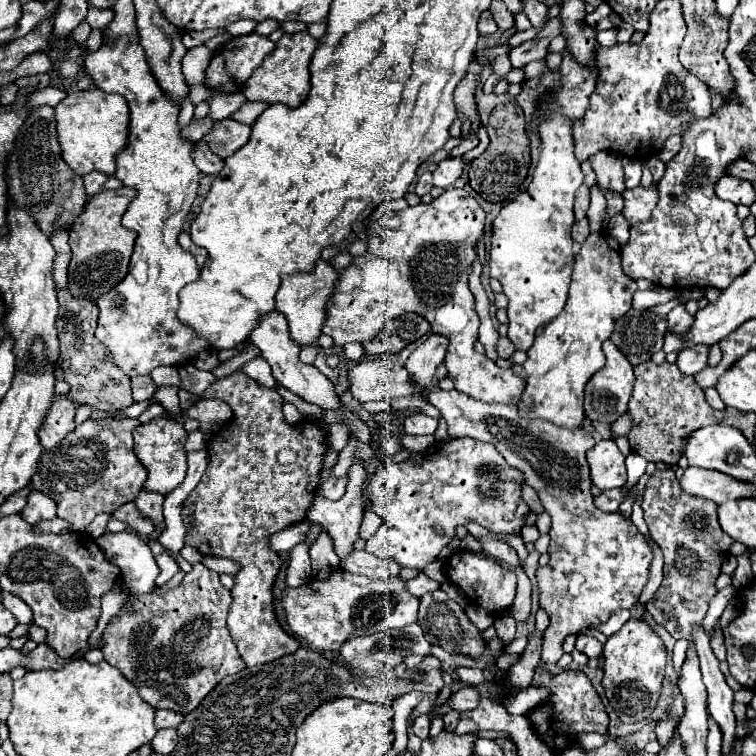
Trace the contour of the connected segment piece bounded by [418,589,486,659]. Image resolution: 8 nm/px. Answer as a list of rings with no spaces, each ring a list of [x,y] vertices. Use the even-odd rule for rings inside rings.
[[[438,589],[432,593],[424,593],[420,599],[420,615],[418,615],[418,623],[424,629],[424,637],[430,645],[438,645],[450,653],[460,653],[460,655],[468,655],[472,659],[478,659],[484,655],[484,639],[480,637],[478,629],[472,625],[472,621],[466,617],[464,609],[454,603],[448,601],[448,595]]]

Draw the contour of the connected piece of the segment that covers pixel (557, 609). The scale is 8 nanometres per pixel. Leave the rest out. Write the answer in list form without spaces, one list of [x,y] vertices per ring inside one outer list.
[[[390,355],[378,357],[376,361],[360,361],[354,365],[348,373],[350,381],[350,391],[354,399],[360,403],[366,401],[392,401],[396,397],[410,397],[410,395],[422,395],[426,401],[430,401],[434,407],[440,409],[442,417],[448,423],[448,435],[450,437],[472,437],[478,441],[492,443],[502,457],[512,465],[518,467],[524,473],[526,485],[534,487],[544,511],[552,517],[552,527],[550,527],[550,561],[546,567],[540,567],[536,571],[538,577],[538,589],[540,589],[540,607],[546,609],[550,617],[550,627],[544,633],[544,645],[542,645],[542,655],[540,661],[544,665],[554,665],[562,657],[562,641],[566,635],[576,635],[588,625],[598,625],[604,623],[614,611],[618,609],[630,609],[638,597],[642,587],[648,581],[648,571],[652,563],[652,549],[642,537],[642,533],[636,529],[636,525],[624,517],[620,511],[614,513],[604,513],[594,507],[592,495],[590,495],[590,473],[588,473],[588,463],[586,463],[586,451],[596,443],[594,437],[586,429],[570,431],[564,427],[558,427],[550,421],[542,419],[526,419],[518,413],[516,405],[494,405],[494,403],[484,403],[476,401],[464,393],[458,393],[456,389],[444,391],[440,387],[432,387],[430,391],[424,391],[410,379],[410,373],[406,367],[394,363]]]

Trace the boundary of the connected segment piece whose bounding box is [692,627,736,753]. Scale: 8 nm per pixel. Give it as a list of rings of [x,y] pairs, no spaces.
[[[694,627],[692,643],[698,651],[698,661],[700,661],[700,671],[704,677],[704,685],[708,691],[708,711],[720,725],[724,733],[724,743],[722,743],[722,753],[732,751],[732,743],[736,739],[736,717],[732,713],[732,689],[726,685],[722,671],[718,669],[720,661],[710,649],[710,639],[704,631],[704,627]]]

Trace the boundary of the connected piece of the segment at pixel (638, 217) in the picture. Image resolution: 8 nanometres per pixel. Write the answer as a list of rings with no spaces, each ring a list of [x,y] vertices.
[[[656,185],[644,189],[644,187],[634,187],[630,191],[624,191],[624,209],[622,215],[628,219],[630,225],[634,223],[644,223],[650,219],[652,209],[658,203],[658,189]]]

